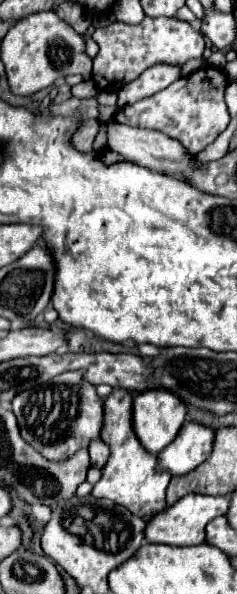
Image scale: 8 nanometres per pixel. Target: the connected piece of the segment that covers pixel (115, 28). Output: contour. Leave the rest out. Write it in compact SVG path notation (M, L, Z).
M144 18L136 26L114 22L96 28L92 38L100 46L94 58L92 80L106 92L116 92L124 84L136 80L152 64L184 64L190 58L200 58L204 52L204 36L192 28L192 24L178 18Z

